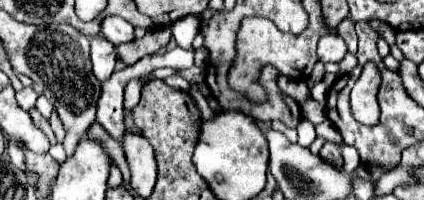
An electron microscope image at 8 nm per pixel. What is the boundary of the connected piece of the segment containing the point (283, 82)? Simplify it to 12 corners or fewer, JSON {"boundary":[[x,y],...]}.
{"boundary":[[279,75],[277,85],[297,103],[309,99],[305,80]]}

